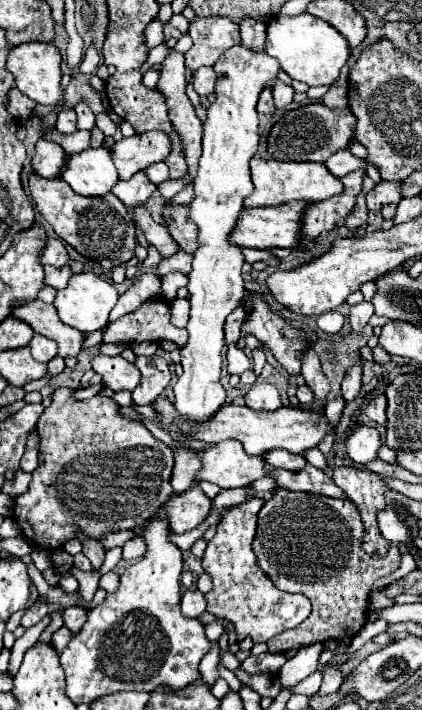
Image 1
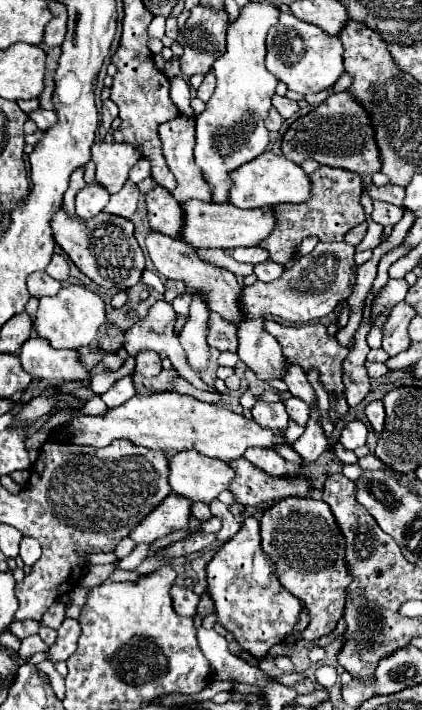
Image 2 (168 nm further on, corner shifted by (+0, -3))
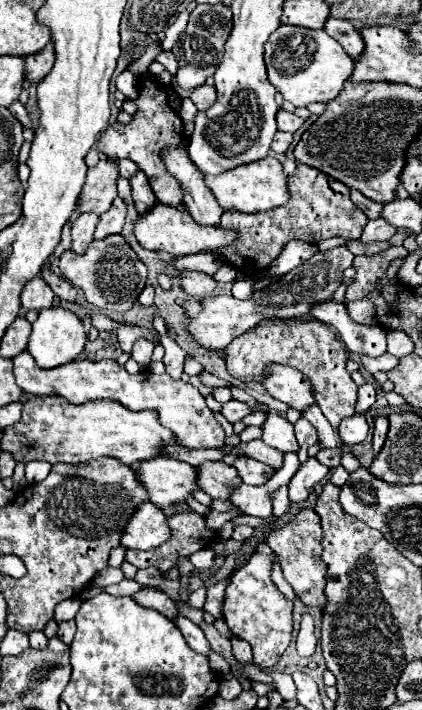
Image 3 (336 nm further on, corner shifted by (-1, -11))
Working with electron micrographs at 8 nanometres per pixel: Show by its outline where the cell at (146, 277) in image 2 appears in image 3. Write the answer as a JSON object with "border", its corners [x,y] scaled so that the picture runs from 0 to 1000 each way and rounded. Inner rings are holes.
{"border":[[[382,446],[367,448],[363,458],[379,469],[379,482],[391,492],[391,500],[386,504],[386,510],[393,515],[391,524],[398,525],[408,534],[427,534],[436,523],[441,497],[400,475],[389,452]]]}

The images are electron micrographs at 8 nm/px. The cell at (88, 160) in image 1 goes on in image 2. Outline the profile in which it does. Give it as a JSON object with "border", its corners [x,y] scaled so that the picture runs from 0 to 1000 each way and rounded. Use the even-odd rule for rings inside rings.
{"border":[[[220,258],[220,261],[197,263],[182,272],[182,306],[197,311],[225,306],[230,300],[244,297],[254,283],[258,283],[258,272],[239,261]]]}

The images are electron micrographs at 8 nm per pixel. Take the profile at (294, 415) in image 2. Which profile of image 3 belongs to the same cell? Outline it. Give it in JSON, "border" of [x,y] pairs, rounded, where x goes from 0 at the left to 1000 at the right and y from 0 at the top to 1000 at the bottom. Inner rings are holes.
{"border":[[[711,587],[711,590],[701,593],[697,604],[701,604],[701,618],[706,618],[706,627],[711,627],[706,644],[713,655],[730,646],[730,632],[749,624],[754,610],[749,610],[749,601],[744,601],[730,590],[720,590],[720,587]]]}

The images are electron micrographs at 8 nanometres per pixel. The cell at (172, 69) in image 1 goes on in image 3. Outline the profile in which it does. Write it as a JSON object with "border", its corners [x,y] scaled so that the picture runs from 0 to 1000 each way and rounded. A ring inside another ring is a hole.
{"border":[[[436,190],[427,204],[393,207],[384,213],[384,227],[403,246],[412,246],[436,269],[436,289],[474,317],[517,317],[526,306],[526,292],[512,286],[502,269],[493,269],[483,246],[445,224],[445,193]]]}

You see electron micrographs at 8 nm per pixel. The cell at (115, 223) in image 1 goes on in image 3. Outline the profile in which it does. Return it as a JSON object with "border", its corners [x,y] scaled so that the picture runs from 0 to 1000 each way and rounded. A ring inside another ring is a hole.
{"border":[[[256,331],[251,337],[218,339],[204,356],[185,359],[175,354],[152,354],[142,359],[142,382],[171,396],[180,404],[199,410],[199,418],[237,435],[261,435],[275,441],[294,441],[327,424],[332,410],[346,404],[346,373],[327,365],[313,348],[294,339],[289,331]]]}

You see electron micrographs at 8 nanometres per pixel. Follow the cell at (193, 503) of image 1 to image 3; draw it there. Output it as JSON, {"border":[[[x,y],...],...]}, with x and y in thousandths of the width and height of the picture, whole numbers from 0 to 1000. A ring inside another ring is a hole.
{"border":[[[341,708],[341,714],[332,714],[332,720],[322,720],[322,725],[303,734],[284,768],[299,773],[365,773],[398,762],[403,754],[408,745],[398,742],[384,717],[365,708]]]}

